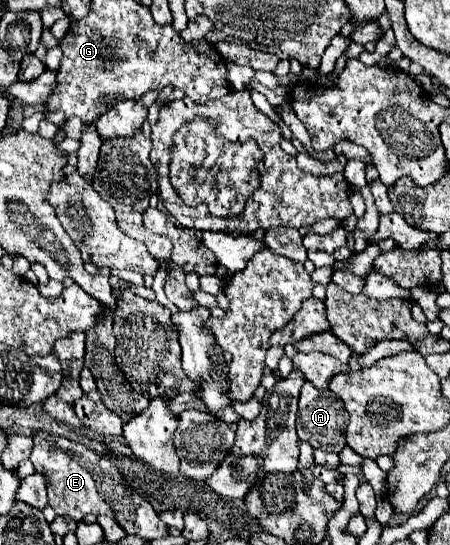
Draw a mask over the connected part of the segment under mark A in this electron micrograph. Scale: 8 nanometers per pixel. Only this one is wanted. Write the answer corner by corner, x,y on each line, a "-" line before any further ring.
312,383
302,385
300,403
298,403
298,421
296,421
300,441
310,443
314,449
340,453
346,445
346,437
344,437
346,423
348,423
348,415
344,403
338,397
334,397
334,393
330,393
328,389
316,389
312,387

